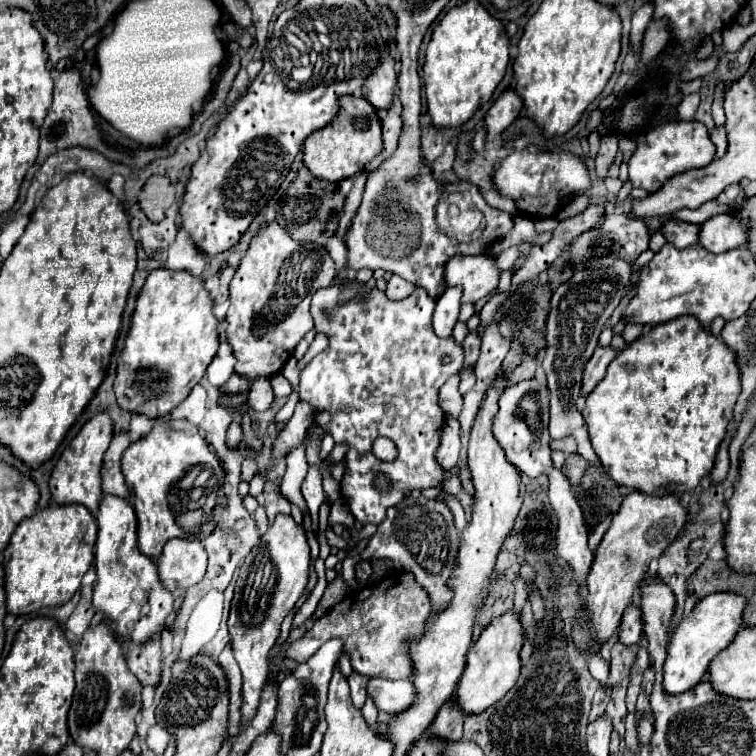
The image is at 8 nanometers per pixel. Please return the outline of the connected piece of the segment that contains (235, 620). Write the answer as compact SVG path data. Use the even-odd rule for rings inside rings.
M277 516L275 524L269 526L269 530L259 538L259 542L241 564L241 574L235 584L235 596L231 600L229 614L231 648L243 676L241 724L255 716L261 688L267 680L267 654L279 638L283 618L307 588L309 562L309 544L303 528L297 526L291 516Z

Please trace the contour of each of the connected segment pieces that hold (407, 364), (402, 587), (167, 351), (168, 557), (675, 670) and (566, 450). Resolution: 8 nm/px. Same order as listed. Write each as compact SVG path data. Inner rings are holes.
M341 282L323 288L313 294L311 316L315 320L317 332L329 334L329 346L317 354L311 364L305 366L301 374L299 394L317 412L315 422L333 434L335 442L349 444L347 452L347 472L341 480L341 494L347 500L349 510L361 524L381 524L385 520L385 510L405 498L405 490L427 490L441 484L443 468L435 462L435 450L439 446L441 428L445 424L445 414L439 408L439 388L449 376L457 374L463 360L463 348L453 338L437 338L431 326L431 316L435 308L435 298L431 298L423 288L415 288L415 294L403 300L389 300L385 292L369 290L347 304L337 306L337 296L341 292ZM449 356L451 362L443 364L441 358ZM385 436L395 442L397 458L383 462L373 454L375 438ZM383 474L389 480L387 490L375 486L375 476Z
M397 572L383 578L375 588L367 586L343 598L325 616L315 620L313 628L307 630L303 638L291 644L291 648L285 652L285 658L303 664L325 644L325 640L339 638L343 642L343 652L349 654L355 672L363 676L385 676L389 680L409 678L411 660L407 656L405 640L409 634L423 632L429 614L431 600L423 586L417 584L411 572Z
M167 268L151 272L145 280L145 286L139 292L137 308L131 318L131 328L117 364L117 378L113 390L119 408L131 414L159 418L169 414L175 406L179 406L189 396L191 388L203 378L205 368L217 354L217 324L219 322L213 316L213 300L209 292L203 288L201 278L191 276L189 272L173 272Z
M169 540L157 558L161 584L171 592L181 592L205 576L207 552L197 540Z
M711 594L699 600L689 616L685 616L667 644L667 658L663 664L663 690L667 694L683 694L695 684L705 680L709 662L729 646L737 630L741 628L741 612L745 608L745 598L739 594Z
M571 436L562 440L551 439L550 448L552 451L560 450L566 455L566 457L568 457L571 453L577 452L578 442Z

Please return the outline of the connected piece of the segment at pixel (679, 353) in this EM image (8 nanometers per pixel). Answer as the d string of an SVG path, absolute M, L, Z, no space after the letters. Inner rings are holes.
M681 316L653 326L619 352L609 364L605 378L587 396L581 414L593 450L619 486L629 486L643 494L683 494L685 490L695 490L701 478L713 470L719 444L733 420L737 388L733 352L721 344L721 338L705 332L697 318Z

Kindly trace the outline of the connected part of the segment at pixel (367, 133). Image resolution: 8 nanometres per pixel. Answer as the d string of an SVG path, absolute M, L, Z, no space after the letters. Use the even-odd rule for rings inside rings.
M341 96L339 98L339 112L321 130L315 130L303 142L303 162L305 166L321 180L339 182L361 172L377 154L383 150L381 140L381 120L377 110L369 100L357 96Z

